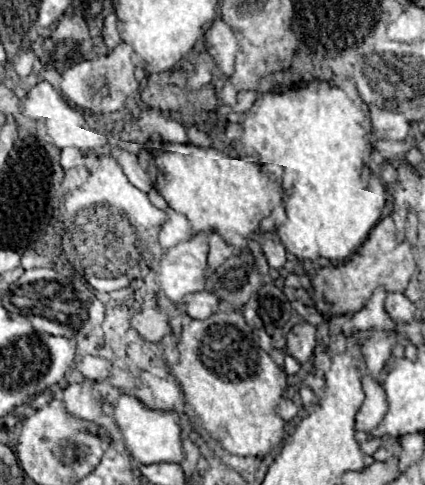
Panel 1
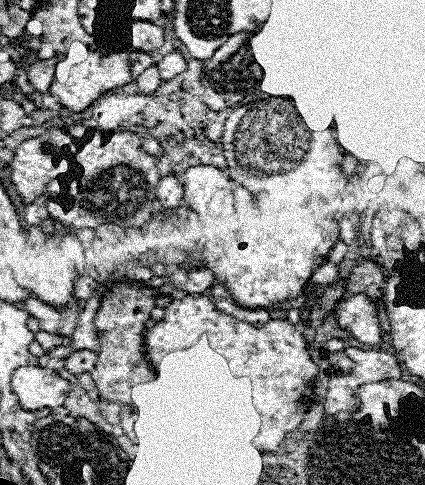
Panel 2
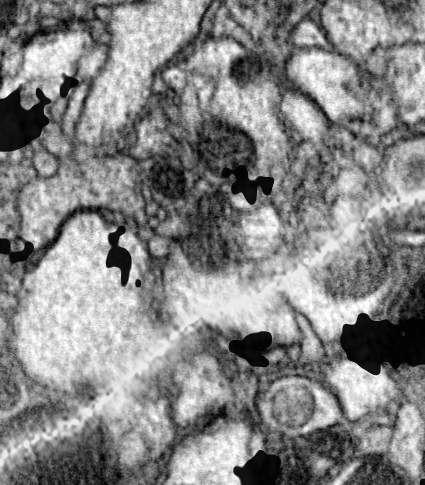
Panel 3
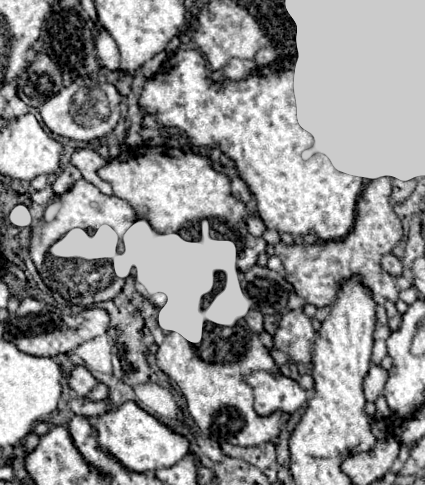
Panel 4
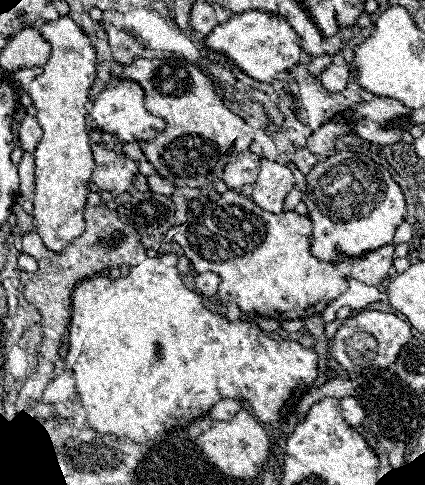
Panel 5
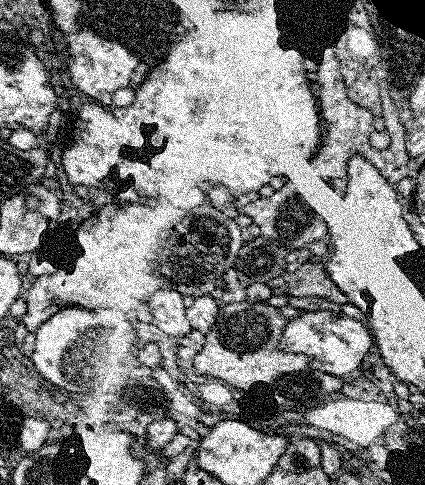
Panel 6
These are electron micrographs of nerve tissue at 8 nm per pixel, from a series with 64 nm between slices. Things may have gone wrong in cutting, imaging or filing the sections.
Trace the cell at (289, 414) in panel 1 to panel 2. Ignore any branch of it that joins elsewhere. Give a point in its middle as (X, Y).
(36, 213)

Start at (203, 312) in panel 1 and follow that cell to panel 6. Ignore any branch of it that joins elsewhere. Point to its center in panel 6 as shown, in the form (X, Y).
(200, 316)

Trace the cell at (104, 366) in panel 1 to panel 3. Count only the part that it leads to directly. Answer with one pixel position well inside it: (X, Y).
(368, 156)

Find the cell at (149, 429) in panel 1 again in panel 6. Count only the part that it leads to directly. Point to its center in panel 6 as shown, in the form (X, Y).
(240, 455)

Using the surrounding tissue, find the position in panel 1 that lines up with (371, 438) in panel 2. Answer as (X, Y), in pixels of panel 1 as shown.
(294, 9)

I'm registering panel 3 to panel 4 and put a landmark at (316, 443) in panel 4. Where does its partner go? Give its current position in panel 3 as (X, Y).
(172, 24)

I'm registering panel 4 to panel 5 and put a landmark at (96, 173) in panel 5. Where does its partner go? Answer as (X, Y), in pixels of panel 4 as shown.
(309, 338)

